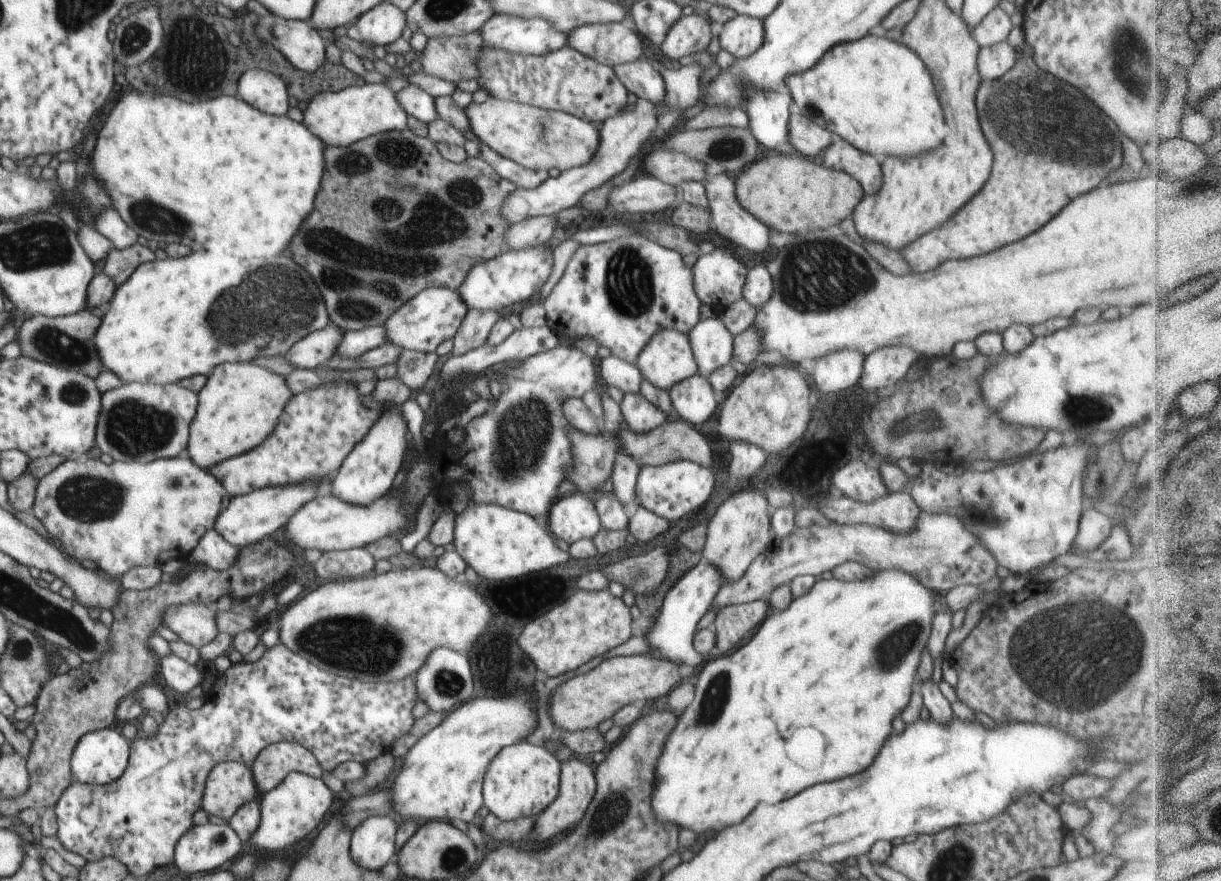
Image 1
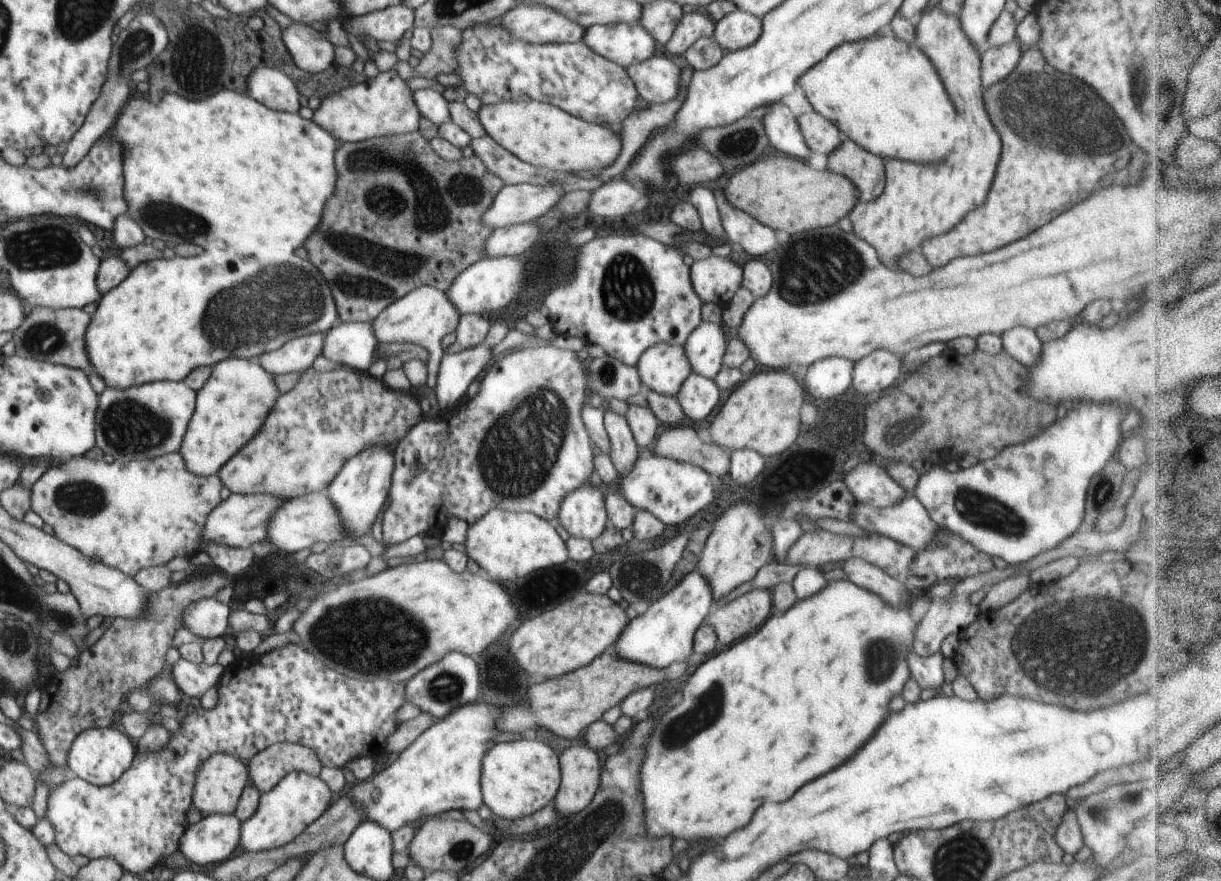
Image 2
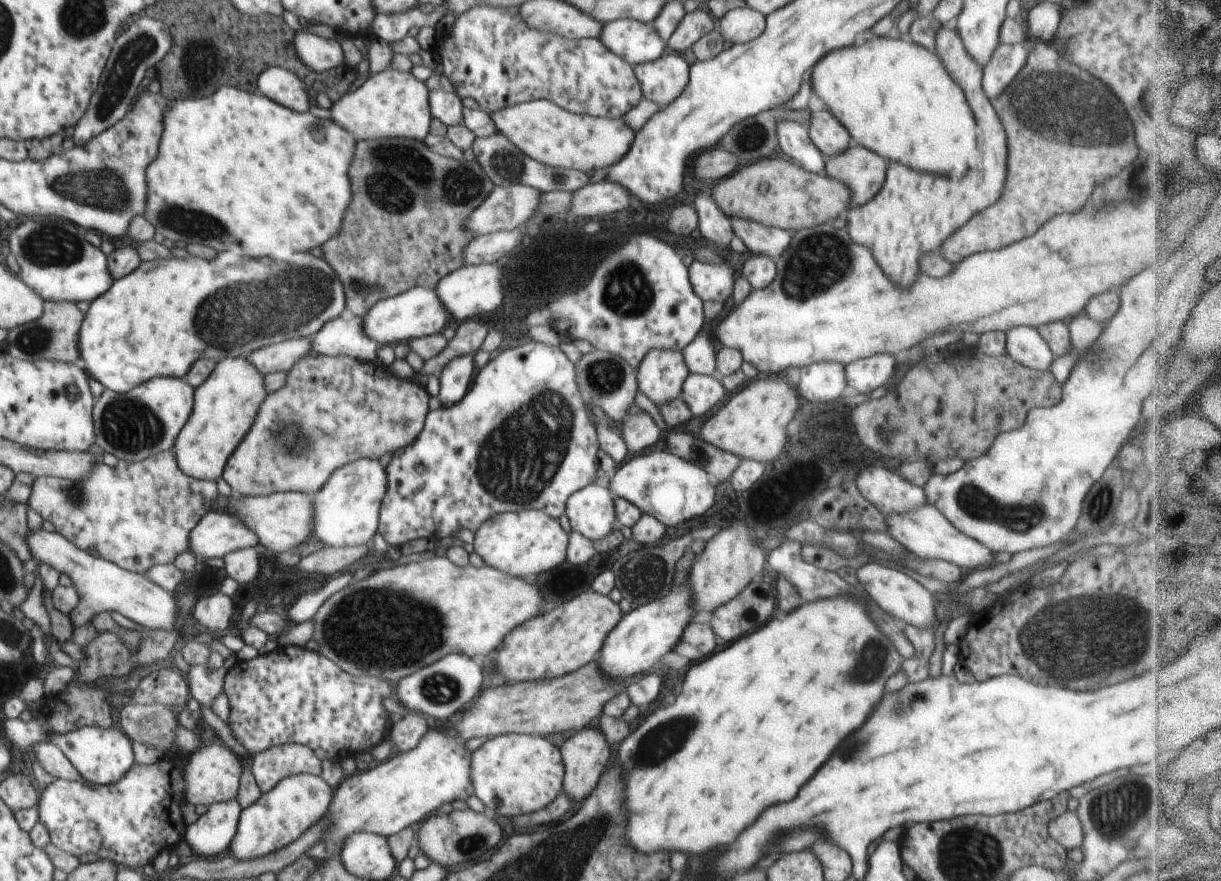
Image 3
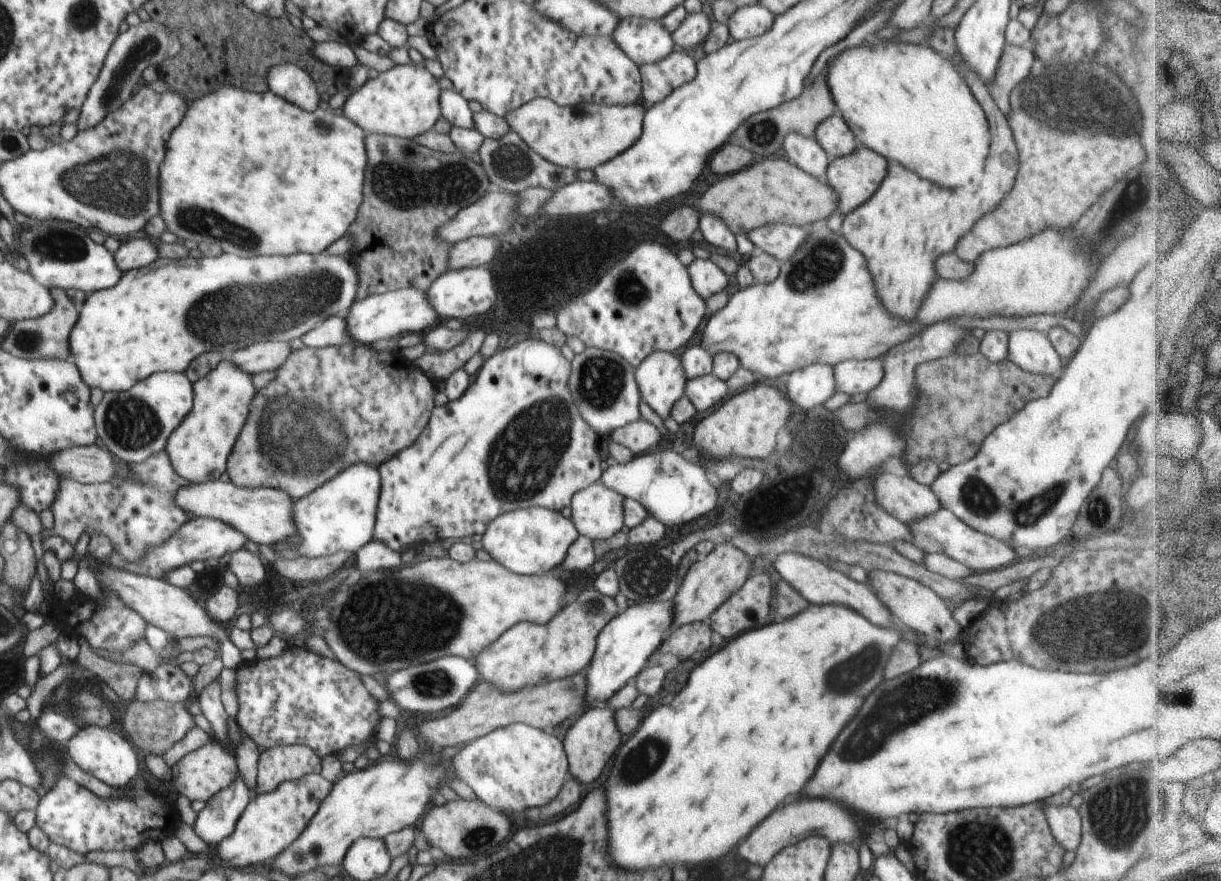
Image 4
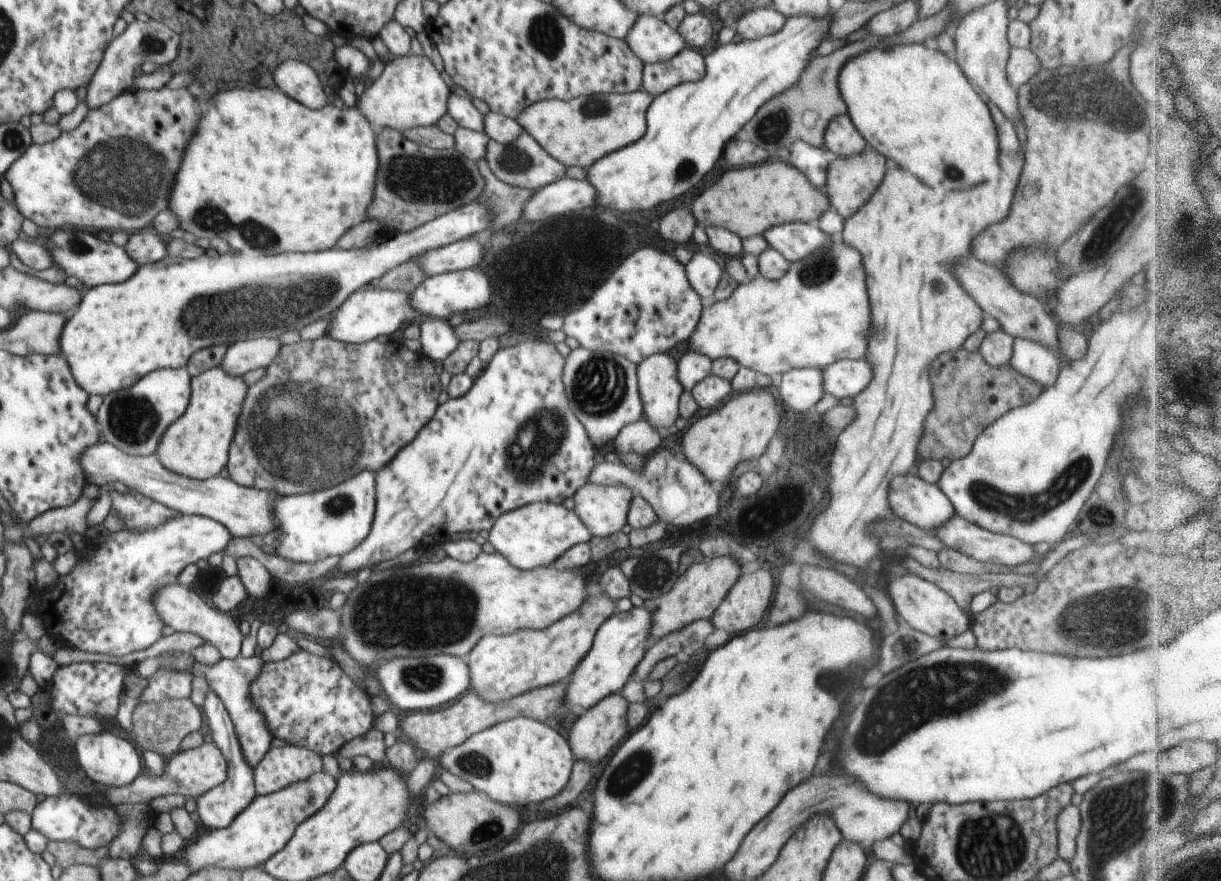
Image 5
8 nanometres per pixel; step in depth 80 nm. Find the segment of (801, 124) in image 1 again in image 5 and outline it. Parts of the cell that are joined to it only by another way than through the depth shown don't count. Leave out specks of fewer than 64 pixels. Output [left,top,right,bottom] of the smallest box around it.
[824,113,867,157]

